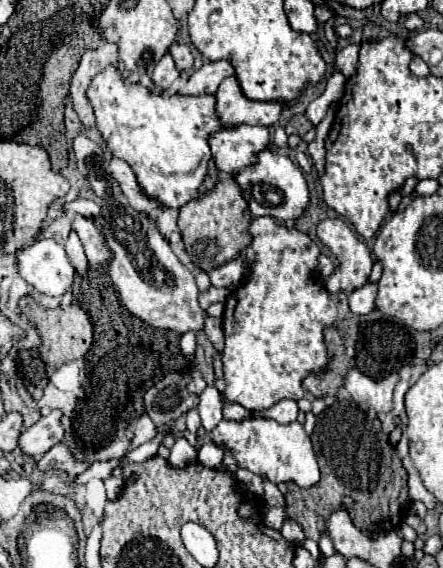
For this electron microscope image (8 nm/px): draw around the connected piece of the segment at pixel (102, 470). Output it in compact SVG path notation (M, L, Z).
M111 458L111 460L107 460L107 462L95 462L95 464L91 464L91 466L77 478L77 482L79 482L79 484L87 484L91 478L101 478L101 480L105 480L105 478L109 478L111 472L119 466L119 462L121 462L121 458Z

